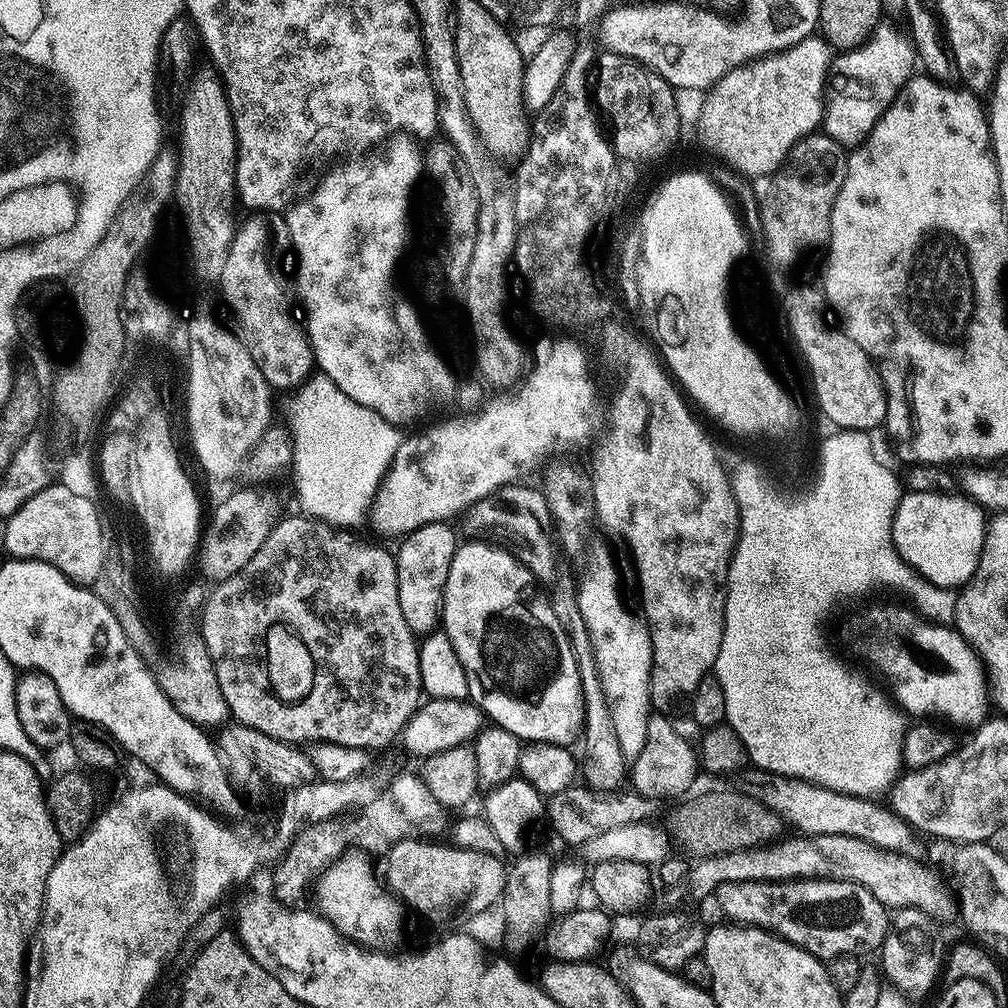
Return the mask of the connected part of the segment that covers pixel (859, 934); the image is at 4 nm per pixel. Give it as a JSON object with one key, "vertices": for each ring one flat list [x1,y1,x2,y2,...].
{"vertices":[[803,878,730,882,718,886,714,895,722,902,722,910,729,921,740,926,763,928,817,956,822,962,839,956,860,958,863,952,875,953,890,929,889,909,878,902,866,886,853,880]]}

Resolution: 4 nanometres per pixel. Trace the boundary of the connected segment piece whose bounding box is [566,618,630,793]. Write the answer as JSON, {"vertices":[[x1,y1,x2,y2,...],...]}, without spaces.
{"vertices":[[572,618,572,621,567,621,566,631,570,646,574,650,574,662,578,666,580,685,584,695,584,727,582,729,584,760,582,756,582,780,587,787,594,791,618,792,625,787,626,777,630,772,630,764,629,761,624,759,622,746,618,746,618,738,614,738,614,724,610,722,610,712,606,706,605,697,602,694,600,679,598,678,598,668,594,662,594,654,590,646,590,636,586,626,579,618]]}

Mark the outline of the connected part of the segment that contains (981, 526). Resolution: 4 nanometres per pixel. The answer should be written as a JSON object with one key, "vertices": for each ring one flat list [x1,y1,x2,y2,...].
{"vertices":[[907,492,900,497,900,504,896,508,896,514,892,517,892,540,900,551,900,556,925,580,929,580,934,586,945,590,959,589,974,574,974,570,980,561,980,551,984,545,985,517,976,516,978,508,967,495,940,494,935,498,936,505,932,512,928,512,929,493]]}

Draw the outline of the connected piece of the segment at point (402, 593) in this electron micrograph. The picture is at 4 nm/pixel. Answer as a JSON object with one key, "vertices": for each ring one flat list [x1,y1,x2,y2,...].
{"vertices":[[451,523,427,524,414,532,408,533,399,541,400,549,395,549,396,569,398,570,398,602,402,602,402,614,406,617,406,626,417,634,429,634,437,631,442,620,444,587,450,574,450,562,458,547,458,539,452,533]]}

